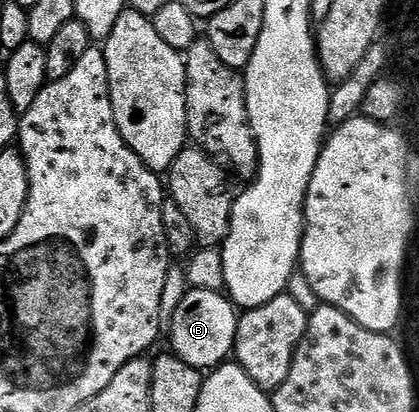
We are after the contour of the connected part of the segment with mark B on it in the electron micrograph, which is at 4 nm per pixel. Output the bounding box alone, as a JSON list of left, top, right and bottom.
[169,288,238,371]

